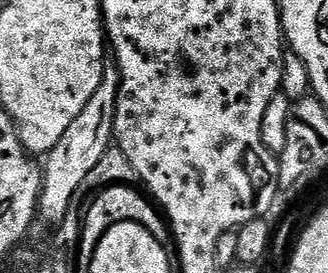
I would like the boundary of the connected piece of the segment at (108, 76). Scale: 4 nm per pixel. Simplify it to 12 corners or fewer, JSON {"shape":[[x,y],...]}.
{"shape":[[105,73],[44,157],[39,216],[54,226],[114,143],[121,75]]}

